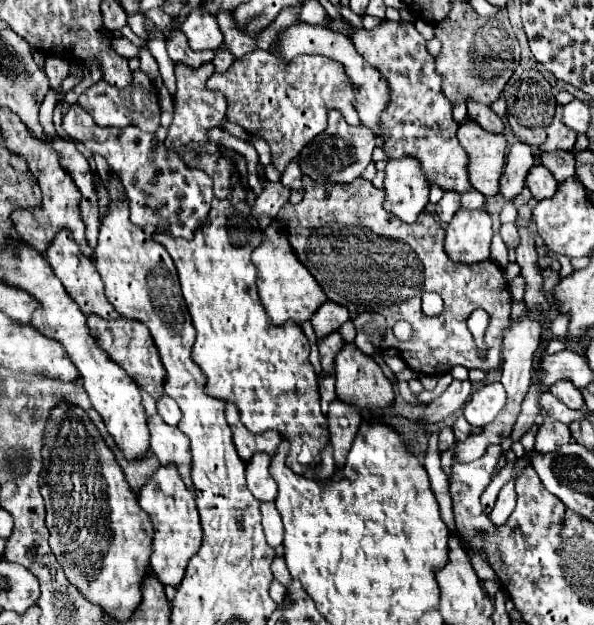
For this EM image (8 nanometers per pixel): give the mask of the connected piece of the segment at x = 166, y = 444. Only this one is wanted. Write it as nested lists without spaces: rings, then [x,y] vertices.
[[[160,416],[148,418],[148,428],[150,428],[150,448],[158,456],[160,464],[178,464],[178,472],[182,480],[190,486],[192,490],[192,480],[190,480],[190,444],[186,436],[178,430],[178,426],[166,424]]]

